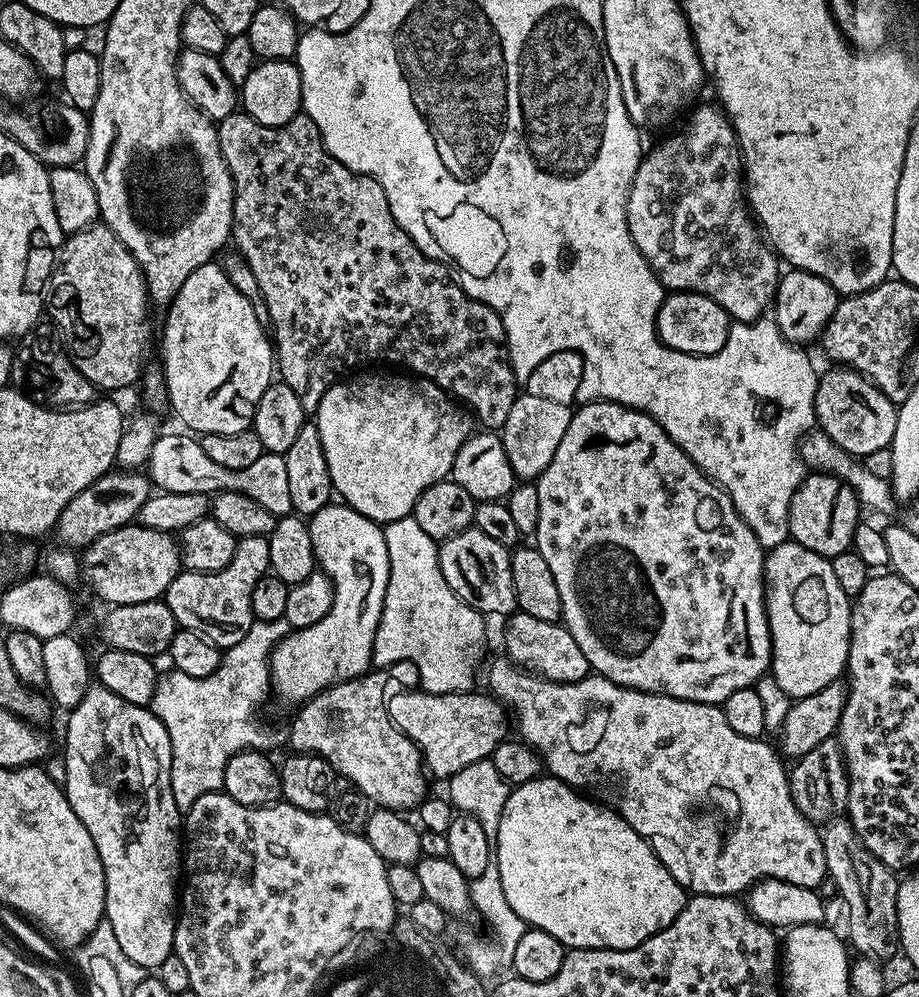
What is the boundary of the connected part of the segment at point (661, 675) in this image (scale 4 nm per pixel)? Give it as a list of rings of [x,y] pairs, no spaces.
[[[593,400],[581,403],[573,411],[570,424],[566,427],[566,434],[563,435],[562,442],[559,443],[558,450],[554,453],[554,458],[551,459],[546,470],[542,470],[534,483],[538,490],[538,526],[534,533],[534,546],[542,554],[542,558],[546,558],[546,566],[550,566],[550,574],[554,574],[554,583],[558,586],[558,598],[562,598],[562,610],[560,611],[562,623],[574,638],[574,642],[578,642],[582,654],[586,654],[586,662],[595,675],[604,676],[610,682],[620,684],[623,688],[637,688],[639,692],[657,692],[660,696],[673,696],[679,700],[720,706],[723,705],[726,698],[730,698],[730,694],[734,694],[734,690],[753,687],[756,681],[769,671],[772,662],[772,639],[768,629],[768,615],[764,609],[764,557],[766,550],[758,542],[754,530],[750,530],[750,526],[746,526],[746,522],[738,514],[738,510],[730,497],[664,433],[662,426],[658,426],[658,422],[654,422],[654,418],[650,418],[645,412],[628,408],[624,404],[612,404],[609,400]]]

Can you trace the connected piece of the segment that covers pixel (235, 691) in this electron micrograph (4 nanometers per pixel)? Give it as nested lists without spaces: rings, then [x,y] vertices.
[[[256,620],[250,630],[246,630],[246,635],[242,637],[242,642],[234,642],[234,646],[230,646],[220,658],[218,670],[214,670],[214,674],[210,674],[206,678],[190,678],[190,674],[182,674],[175,670],[168,670],[168,673],[161,675],[156,682],[156,689],[152,695],[152,703],[150,705],[152,713],[160,719],[162,726],[166,726],[166,734],[170,734],[170,750],[172,751],[172,769],[170,770],[170,790],[174,794],[174,802],[181,810],[186,810],[190,806],[194,806],[194,802],[198,802],[198,798],[202,798],[202,794],[210,794],[223,789],[224,775],[226,774],[226,762],[230,762],[230,758],[234,758],[234,754],[239,752],[254,751],[271,753],[272,748],[276,748],[279,744],[282,746],[288,744],[288,733],[282,727],[275,728],[272,724],[260,724],[260,707],[267,702],[268,696],[270,700],[270,685],[272,675],[268,669],[268,661],[272,659],[272,651],[276,648],[276,644],[282,637],[287,636],[290,629],[288,622],[282,620]]]

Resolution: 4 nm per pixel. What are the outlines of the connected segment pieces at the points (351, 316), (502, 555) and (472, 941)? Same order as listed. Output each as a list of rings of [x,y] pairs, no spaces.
[[[237,110],[216,124],[216,133],[222,158],[226,160],[226,166],[232,175],[230,240],[235,251],[240,253],[240,257],[254,272],[254,278],[258,278],[258,290],[262,290],[262,298],[265,299],[266,309],[269,310],[270,332],[274,337],[274,364],[278,369],[279,379],[286,386],[290,386],[294,394],[298,394],[298,402],[302,402],[304,413],[314,414],[322,402],[322,394],[326,394],[328,387],[337,383],[345,374],[363,369],[360,368],[363,364],[376,366],[379,365],[376,364],[379,360],[385,360],[388,364],[401,364],[404,367],[401,369],[437,384],[443,392],[467,405],[471,415],[479,423],[481,420],[484,423],[481,425],[485,429],[500,430],[509,417],[510,408],[518,395],[518,381],[508,357],[508,343],[502,318],[498,318],[498,314],[490,306],[469,298],[460,288],[457,277],[453,275],[447,264],[439,264],[436,260],[431,260],[422,250],[418,250],[418,246],[408,237],[406,230],[398,226],[390,210],[390,202],[386,198],[384,187],[373,176],[351,172],[346,165],[338,162],[338,158],[331,156],[324,148],[318,126],[314,126],[311,118],[303,114],[286,122],[286,126],[275,128],[262,126],[254,122],[254,118],[250,118],[247,112]]]
[[[475,526],[454,534],[439,545],[440,569],[454,594],[462,598],[472,608],[489,617],[507,618],[517,611],[512,577],[512,557],[502,542],[494,542],[487,534],[482,534]]]
[[[493,862],[486,866],[486,870],[477,880],[471,881],[472,907],[475,915],[480,915],[484,919],[486,927],[492,931],[492,944],[488,940],[483,940],[480,936],[472,936],[464,944],[463,959],[469,968],[481,978],[488,976],[499,977],[500,971],[511,969],[514,958],[514,946],[518,946],[518,941],[522,939],[522,934],[526,930],[526,925],[518,914],[514,914],[514,909],[510,907],[510,902],[506,902],[506,893],[502,891],[502,878],[498,874],[498,866]]]

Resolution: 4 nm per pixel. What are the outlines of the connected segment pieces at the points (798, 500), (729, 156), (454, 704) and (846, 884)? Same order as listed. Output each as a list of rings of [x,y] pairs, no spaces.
[[[812,472],[805,475],[804,481],[798,486],[794,498],[790,502],[788,511],[788,535],[797,544],[814,550],[820,556],[834,557],[849,551],[854,538],[854,530],[861,523],[862,505],[854,490],[846,482],[842,482],[837,476],[828,476],[825,472]]]
[[[712,104],[693,107],[692,117],[684,128],[643,153],[628,191],[628,229],[634,246],[638,246],[642,258],[646,258],[665,290],[706,294],[706,298],[714,298],[733,321],[751,322],[773,307],[782,264],[742,199],[746,189],[736,132],[723,108]]]
[[[396,690],[387,697],[388,717],[402,734],[406,734],[420,747],[424,767],[429,773],[451,778],[458,770],[466,770],[479,760],[487,760],[493,750],[506,739],[510,732],[510,716],[503,704],[483,691],[455,692],[454,694],[430,694],[423,690]]]
[[[837,818],[823,825],[822,846],[826,854],[828,875],[837,883],[839,899],[848,907],[848,936],[846,940],[861,957],[885,962],[901,951],[898,930],[898,876],[878,857],[870,854],[858,838],[854,826],[846,818]]]

